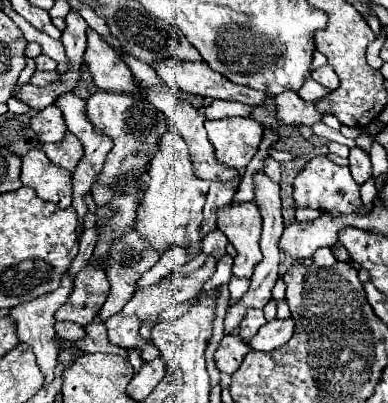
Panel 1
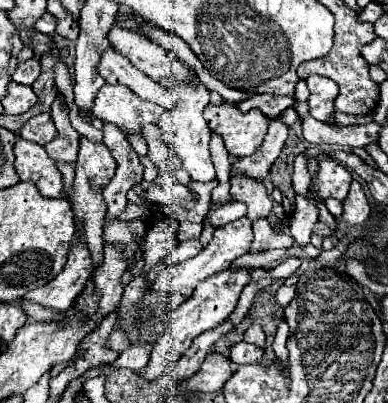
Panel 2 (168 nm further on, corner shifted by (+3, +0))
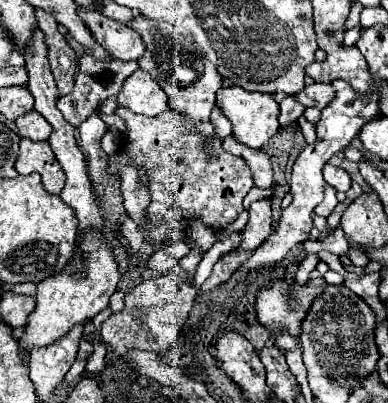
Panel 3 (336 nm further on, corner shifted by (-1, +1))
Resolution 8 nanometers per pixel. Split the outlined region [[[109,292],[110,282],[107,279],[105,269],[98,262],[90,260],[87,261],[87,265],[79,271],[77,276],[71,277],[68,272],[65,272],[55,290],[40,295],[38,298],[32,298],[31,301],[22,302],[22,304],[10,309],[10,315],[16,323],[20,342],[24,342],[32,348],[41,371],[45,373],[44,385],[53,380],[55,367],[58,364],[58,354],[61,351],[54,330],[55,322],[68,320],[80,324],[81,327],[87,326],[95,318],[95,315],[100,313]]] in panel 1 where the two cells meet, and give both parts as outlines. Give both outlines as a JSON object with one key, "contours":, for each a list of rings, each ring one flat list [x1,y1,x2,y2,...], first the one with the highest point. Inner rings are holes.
{"contours":[[[94,260,87,261,83,270,74,276,73,292,55,313,56,321,68,320,81,327,87,326,100,313,109,292,110,282,105,269]],[[65,272,61,278,58,288,50,291,47,294,38,296,38,298,32,298,31,301,22,302,14,308,11,308,11,316,16,323,17,335,20,342,28,344,32,348,33,353,37,357,37,363,41,367,41,371,45,373,45,383,51,383,54,378,55,367,58,364,58,354,60,354,61,348,58,346,58,338,54,330,54,324,56,322,55,313,67,302,69,295,73,292,74,277,71,277,68,272]]]}

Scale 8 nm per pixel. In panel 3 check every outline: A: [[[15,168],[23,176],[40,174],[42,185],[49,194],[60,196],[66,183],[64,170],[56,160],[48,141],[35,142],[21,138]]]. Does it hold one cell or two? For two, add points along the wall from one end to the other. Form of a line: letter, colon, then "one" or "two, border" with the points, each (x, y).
A: one

